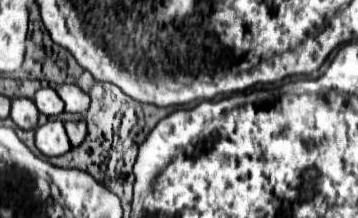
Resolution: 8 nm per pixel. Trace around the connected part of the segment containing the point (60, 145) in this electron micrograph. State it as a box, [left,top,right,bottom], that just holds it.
[35,120,71,156]

